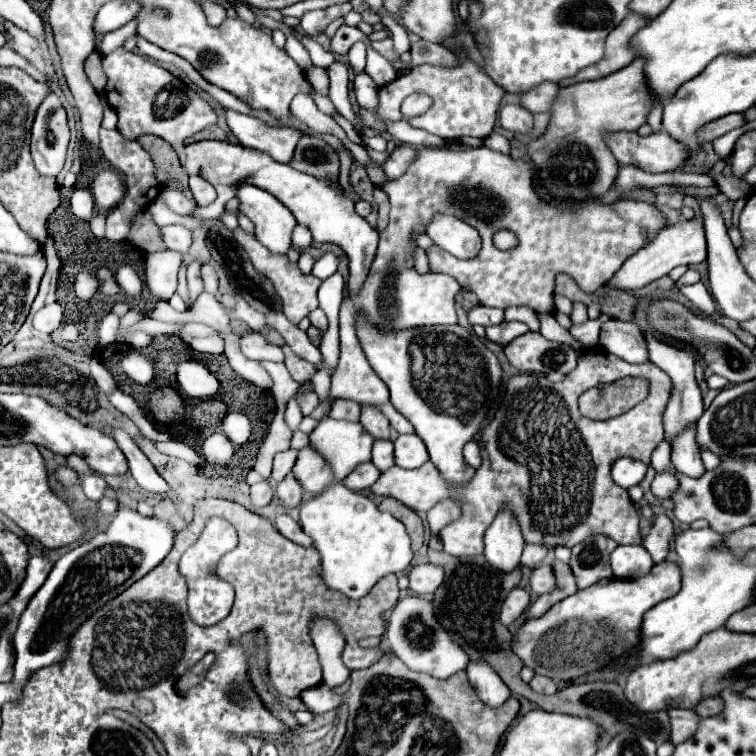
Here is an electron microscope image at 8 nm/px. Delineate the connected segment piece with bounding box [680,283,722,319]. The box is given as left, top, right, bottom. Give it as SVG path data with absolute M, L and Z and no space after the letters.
M696 283L696 285L682 285L680 291L682 291L682 295L684 295L686 299L690 299L692 305L694 305L696 309L700 309L704 315L714 317L714 319L722 319L722 315L716 313L714 301L712 301L710 293L706 291L706 287L704 287L702 283Z

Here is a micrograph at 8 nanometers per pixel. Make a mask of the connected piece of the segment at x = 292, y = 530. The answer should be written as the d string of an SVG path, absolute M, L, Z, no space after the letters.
M278 515L278 517L276 517L276 527L278 527L278 531L280 531L284 537L288 537L290 541L294 541L294 543L298 543L298 545L302 545L302 547L314 547L312 539L302 531L302 527L300 527L290 515Z

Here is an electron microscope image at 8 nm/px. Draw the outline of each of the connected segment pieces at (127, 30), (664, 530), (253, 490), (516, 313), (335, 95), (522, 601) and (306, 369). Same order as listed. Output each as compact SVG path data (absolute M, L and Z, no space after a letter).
M136 19L128 22L124 27L116 31L107 33L102 40L101 46L99 48L99 53L101 55L106 55L116 48L122 46L127 39L135 35L138 22Z
M662 513L656 517L650 535L644 539L644 549L652 555L654 563L662 563L670 551L670 541L674 537L672 521Z
M260 481L256 485L250 487L250 497L252 497L252 503L262 507L262 505L268 505L272 501L272 487L268 481Z
M510 307L504 311L506 319L510 321L522 321L530 327L530 331L538 331L540 329L540 321L536 317L536 313L532 313L528 307Z
M334 61L328 69L328 77L330 77L330 89L328 89L328 97L332 99L332 103L336 105L336 109L356 127L356 131L360 131L360 123L352 111L352 105L348 101L348 65L342 61Z
M512 589L508 593L508 597L504 599L504 603L502 603L502 611L500 611L502 625L508 627L510 623L514 623L526 611L528 603L530 603L528 591L524 591L524 589Z
M282 347L284 349L285 360L284 364L288 367L288 371L290 371L290 375L298 381L298 383L304 383L306 379L310 379L312 375L314 375L314 365L312 363L308 363L308 361L304 361L304 359L300 359L300 357L296 357L292 351L290 351L290 347Z

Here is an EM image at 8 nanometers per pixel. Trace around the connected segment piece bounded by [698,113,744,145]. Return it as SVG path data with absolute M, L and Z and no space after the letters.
M734 113L734 115L720 117L720 119L710 121L708 125L704 125L704 127L700 129L698 141L700 141L702 145L704 145L704 143L710 143L710 141L714 141L716 137L720 137L720 135L724 135L724 133L736 129L736 127L742 127L742 125L744 125L742 115L736 115L736 113Z

